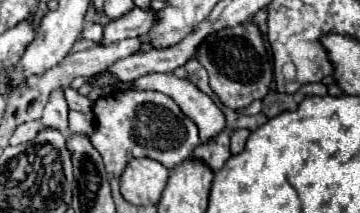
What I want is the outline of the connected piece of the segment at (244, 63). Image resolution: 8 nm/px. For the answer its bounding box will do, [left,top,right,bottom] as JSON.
[196,22,272,110]

